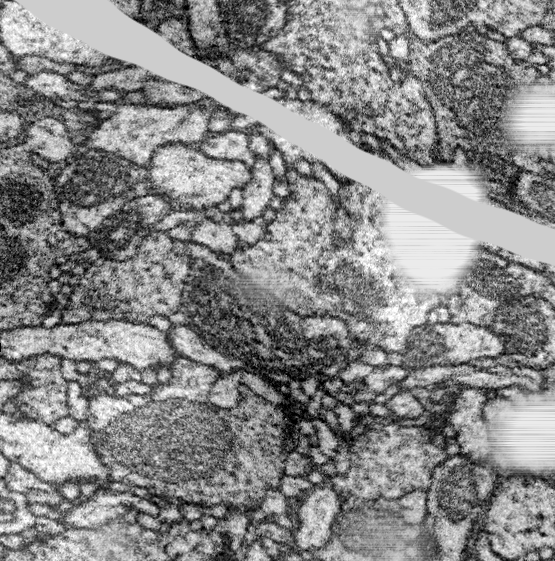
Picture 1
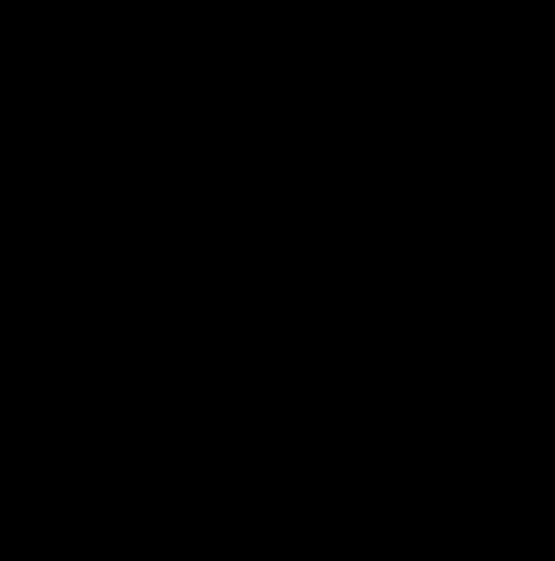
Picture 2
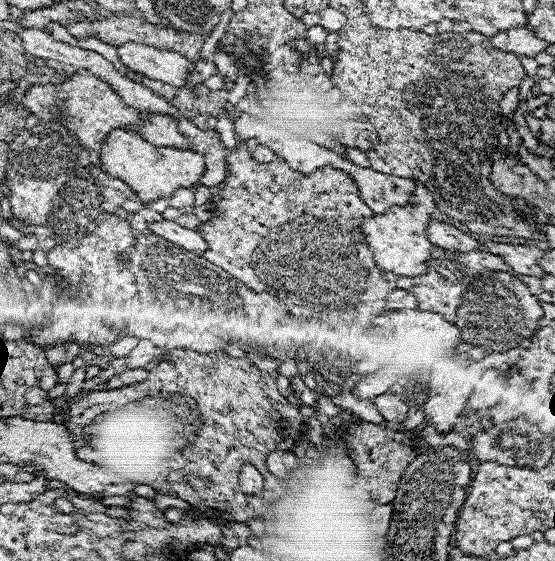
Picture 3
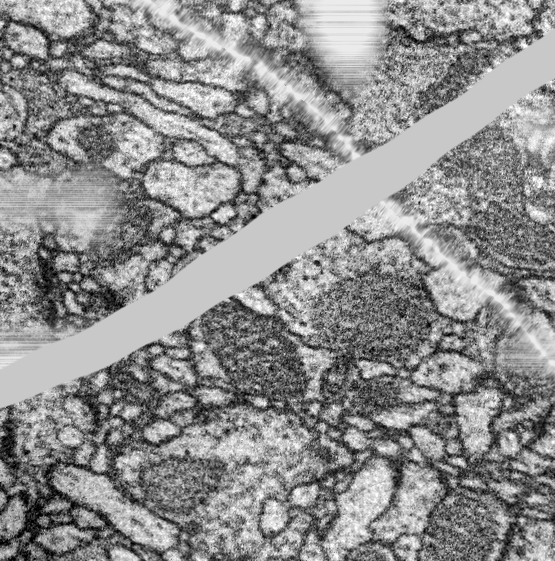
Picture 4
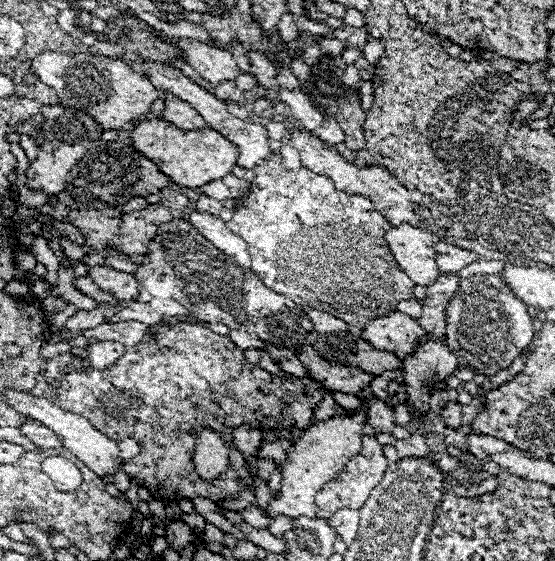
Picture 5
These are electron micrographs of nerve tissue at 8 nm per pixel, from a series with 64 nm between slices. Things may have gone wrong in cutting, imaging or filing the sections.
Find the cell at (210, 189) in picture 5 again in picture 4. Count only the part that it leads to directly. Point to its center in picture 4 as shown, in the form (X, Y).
(226, 213)

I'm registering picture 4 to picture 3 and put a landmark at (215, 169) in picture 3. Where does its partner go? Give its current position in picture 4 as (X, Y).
(251, 183)

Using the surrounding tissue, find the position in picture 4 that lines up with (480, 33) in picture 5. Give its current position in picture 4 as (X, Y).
(458, 14)

